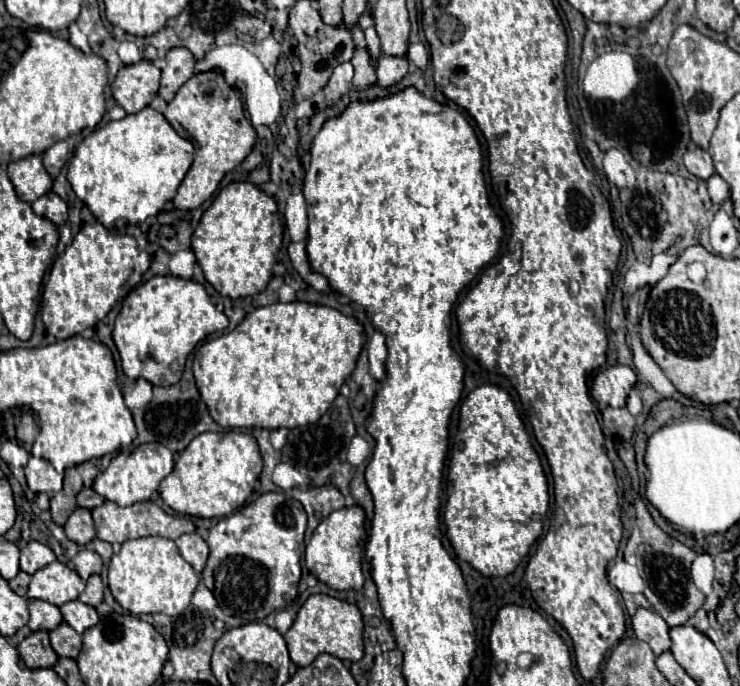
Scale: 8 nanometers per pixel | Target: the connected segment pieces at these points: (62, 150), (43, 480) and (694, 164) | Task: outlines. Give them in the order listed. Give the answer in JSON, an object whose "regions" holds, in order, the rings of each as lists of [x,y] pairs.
{"regions":[[[[65,140],[55,142],[49,150],[43,152],[43,164],[45,164],[47,172],[51,174],[51,178],[55,178],[61,172],[67,158],[69,158],[69,146],[67,146]]],[[[31,456],[27,466],[25,466],[25,476],[27,484],[33,492],[45,492],[45,494],[57,494],[63,486],[63,476],[57,474],[45,458],[35,458]]],[[[703,148],[687,150],[683,162],[685,162],[685,168],[687,168],[693,176],[697,176],[697,178],[701,178],[701,180],[707,180],[709,176],[715,174],[715,166],[713,166],[713,162],[711,162],[711,156],[709,156],[709,152],[703,150]]]]}

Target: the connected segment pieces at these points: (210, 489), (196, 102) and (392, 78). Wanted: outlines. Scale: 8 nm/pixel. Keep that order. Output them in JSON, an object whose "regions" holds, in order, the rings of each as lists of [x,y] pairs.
{"regions":[[[[233,430],[199,434],[179,454],[173,472],[161,482],[161,498],[179,514],[199,518],[229,516],[251,496],[261,464],[261,452],[251,434]]],[[[215,70],[201,72],[189,78],[177,90],[175,98],[167,104],[167,110],[163,114],[179,136],[195,144],[195,160],[187,176],[183,178],[177,196],[173,198],[173,204],[179,210],[199,208],[205,200],[213,196],[221,178],[245,160],[257,140],[257,132],[245,118],[243,102],[237,90],[231,88],[225,78]]],[[[381,56],[377,60],[377,82],[379,86],[391,86],[399,82],[407,74],[407,58],[405,56]]]]}

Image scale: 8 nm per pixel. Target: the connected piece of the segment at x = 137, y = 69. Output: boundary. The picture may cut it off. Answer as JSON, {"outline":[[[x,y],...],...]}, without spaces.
{"outline":[[[141,60],[119,70],[117,78],[111,84],[111,92],[117,104],[123,106],[127,114],[135,114],[149,106],[149,102],[157,94],[159,76],[161,70],[153,62]]]}

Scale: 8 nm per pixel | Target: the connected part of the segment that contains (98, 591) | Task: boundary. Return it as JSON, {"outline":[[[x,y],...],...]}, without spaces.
{"outline":[[[93,574],[87,580],[87,588],[79,596],[79,600],[85,604],[91,604],[91,606],[99,606],[103,602],[103,582],[101,582],[99,574]]]}

